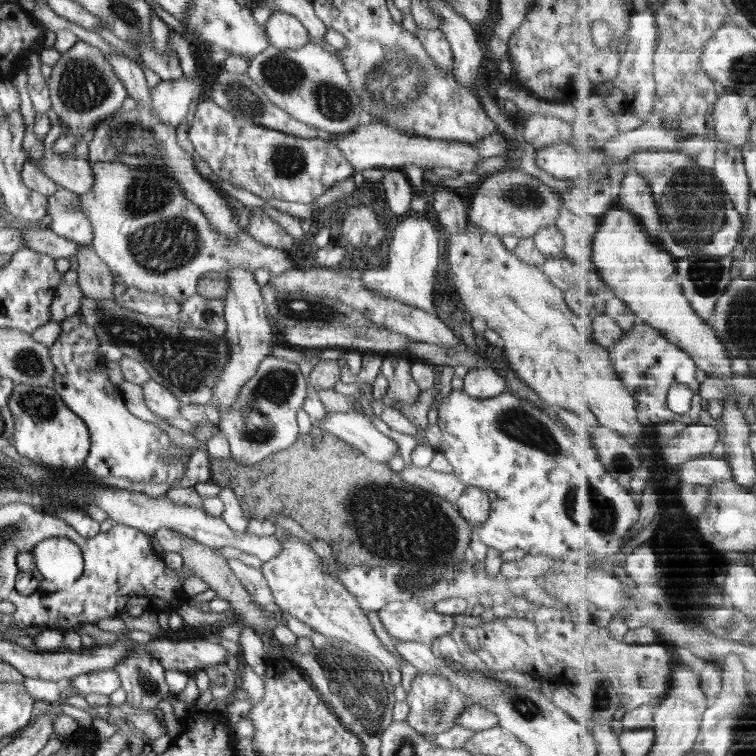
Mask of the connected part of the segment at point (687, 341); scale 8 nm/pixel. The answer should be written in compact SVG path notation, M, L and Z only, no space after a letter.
M621 206L612 207L603 217L600 230L595 238L591 275L603 291L618 294L638 312L642 321L646 321L664 331L678 350L691 358L696 358L699 366L709 376L720 377L722 380L734 380L737 375L733 364L736 360L728 350L727 344L720 338L718 329L710 324L693 305L689 296L686 296L685 286L680 278L679 258L673 252L664 248L662 240L658 240L652 233L647 232L641 216L633 210Z

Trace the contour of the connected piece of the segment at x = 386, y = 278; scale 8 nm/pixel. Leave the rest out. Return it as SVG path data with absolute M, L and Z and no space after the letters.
M402 217L396 225L388 248L388 266L382 270L366 270L361 280L378 296L392 298L416 308L434 310L434 277L440 258L440 232L427 218Z

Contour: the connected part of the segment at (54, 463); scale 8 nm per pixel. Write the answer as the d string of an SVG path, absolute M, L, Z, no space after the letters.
M15 384L8 406L15 422L14 448L20 456L57 471L82 469L91 448L87 425L64 404L52 385Z

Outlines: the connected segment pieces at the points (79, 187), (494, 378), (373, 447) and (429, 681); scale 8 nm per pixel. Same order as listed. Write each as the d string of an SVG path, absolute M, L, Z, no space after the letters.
M46 148L43 158L37 162L37 167L56 184L78 196L92 190L94 173L88 160L59 155Z
M469 369L464 379L464 393L474 399L490 399L507 391L503 373Z
M328 411L324 420L312 421L342 441L346 441L371 461L388 465L397 452L398 444L380 433L367 416L354 412Z
M418 671L412 680L411 690L407 692L405 701L409 706L407 716L408 724L418 732L418 734L434 737L449 728L456 726L455 720L463 710L475 704L461 690L458 690L450 681L448 676L431 674L427 671Z

